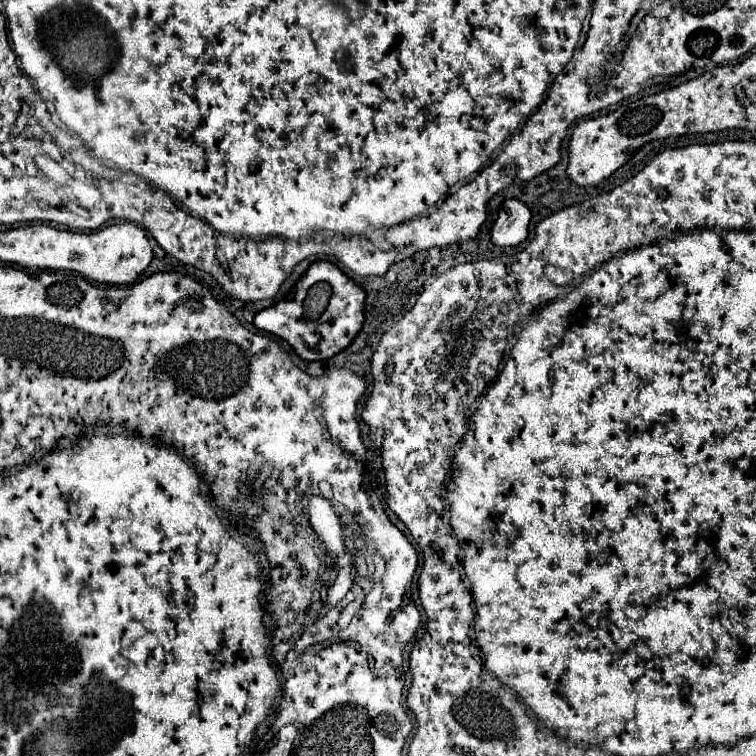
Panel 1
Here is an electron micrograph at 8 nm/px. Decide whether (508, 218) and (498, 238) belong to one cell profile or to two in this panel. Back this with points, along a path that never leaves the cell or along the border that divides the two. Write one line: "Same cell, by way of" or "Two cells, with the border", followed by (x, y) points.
Same cell, by way of (504, 228)

